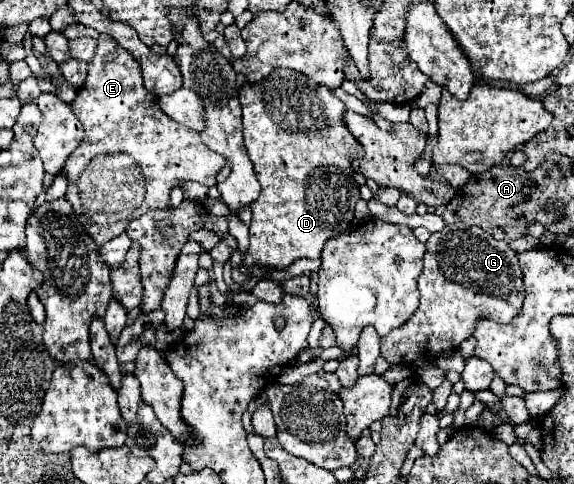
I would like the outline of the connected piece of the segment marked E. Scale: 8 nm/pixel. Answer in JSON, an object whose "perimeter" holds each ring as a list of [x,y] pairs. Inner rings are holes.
{"perimeter":[[[108,35],[98,39],[96,55],[88,65],[88,77],[78,89],[72,107],[84,125],[84,139],[64,165],[68,177],[66,199],[98,245],[126,229],[112,227],[114,223],[122,219],[132,221],[150,209],[170,207],[168,197],[174,187],[186,181],[216,185],[216,175],[226,165],[222,155],[202,143],[198,131],[182,127],[162,113],[158,97],[150,95],[142,83],[138,61]],[[142,177],[146,183],[142,183]]]}

